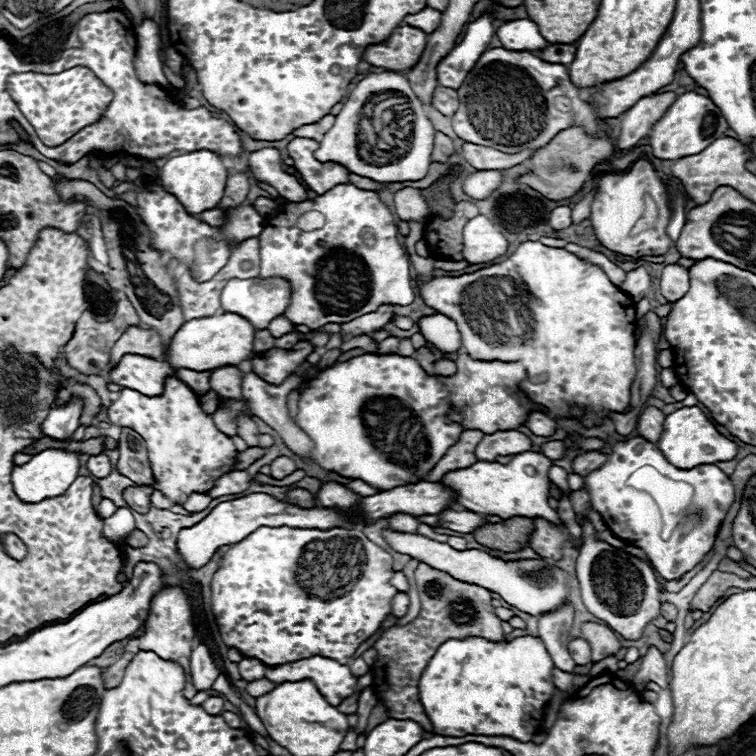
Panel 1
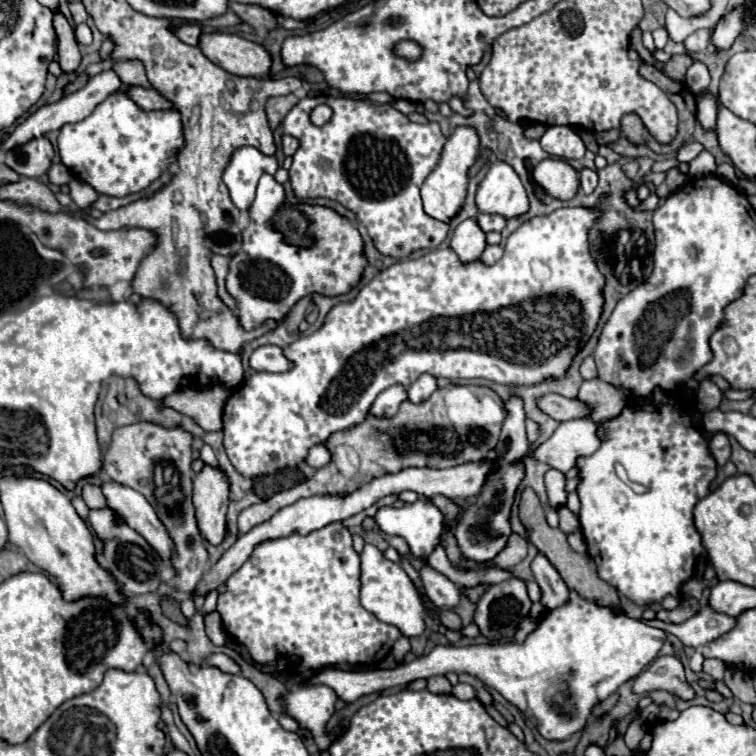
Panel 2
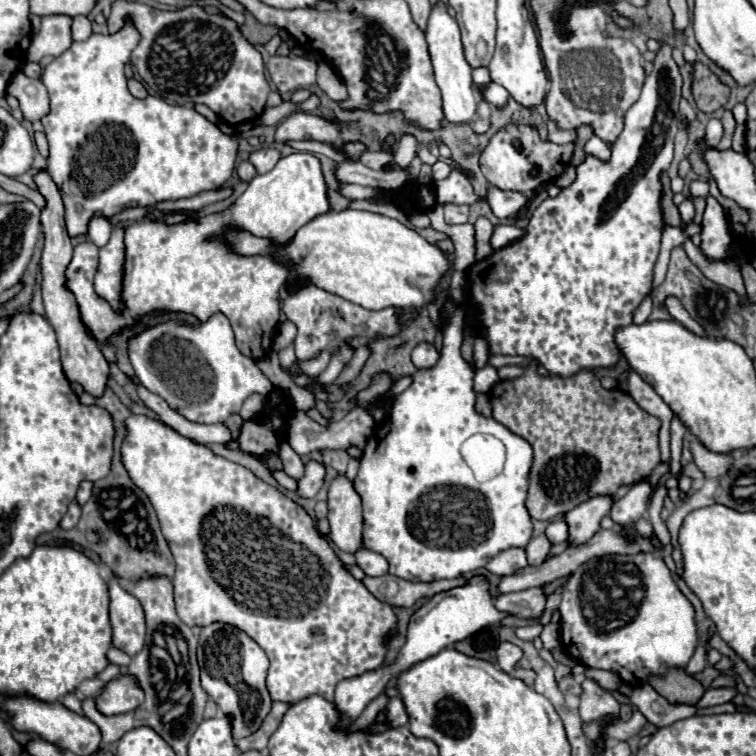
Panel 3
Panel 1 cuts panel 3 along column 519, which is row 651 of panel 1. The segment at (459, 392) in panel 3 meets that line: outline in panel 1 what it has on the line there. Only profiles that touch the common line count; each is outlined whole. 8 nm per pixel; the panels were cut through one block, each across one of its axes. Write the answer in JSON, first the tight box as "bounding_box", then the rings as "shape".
{"bounding_box":[418,636,556,742],"shape":[[[470,636],[464,640],[446,640],[440,650],[428,660],[418,684],[420,704],[428,714],[436,734],[484,734],[484,736],[508,736],[518,742],[530,742],[542,728],[544,706],[552,698],[556,686],[552,682],[554,662],[546,652],[540,638],[518,636],[504,642],[490,642],[486,638]]]}

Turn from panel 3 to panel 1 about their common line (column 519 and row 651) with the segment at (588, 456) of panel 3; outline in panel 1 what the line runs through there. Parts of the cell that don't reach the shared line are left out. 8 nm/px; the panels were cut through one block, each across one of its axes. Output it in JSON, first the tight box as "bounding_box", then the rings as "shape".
{"bounding_box":[374,564,504,732],"shape":[[[418,564],[418,568],[414,570],[414,582],[422,604],[420,614],[414,622],[406,626],[388,628],[382,638],[374,644],[378,652],[374,668],[384,670],[384,676],[378,676],[374,680],[374,690],[384,698],[384,702],[396,702],[396,718],[412,718],[414,722],[420,722],[426,732],[432,732],[432,724],[424,708],[420,706],[418,680],[436,648],[448,638],[484,636],[492,640],[502,640],[504,632],[500,626],[500,618],[494,614],[494,606],[490,604],[492,596],[486,588],[460,582],[450,574],[444,574],[442,570],[430,568],[428,564]]]}

